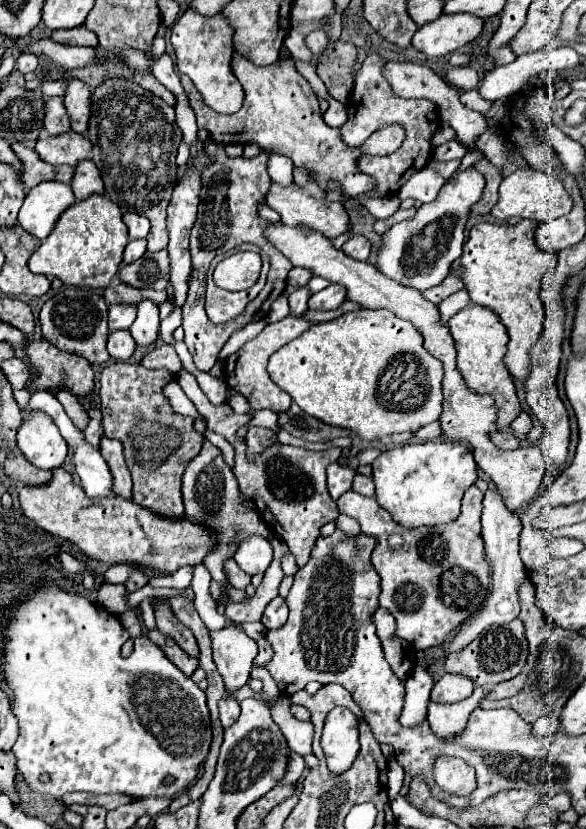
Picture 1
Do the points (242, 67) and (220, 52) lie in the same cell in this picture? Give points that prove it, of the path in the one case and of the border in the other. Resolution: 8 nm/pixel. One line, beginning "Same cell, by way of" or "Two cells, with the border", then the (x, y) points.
Two cells, with the border (241, 107), (244, 102), (244, 90), (231, 70), (232, 55), (236, 51)

